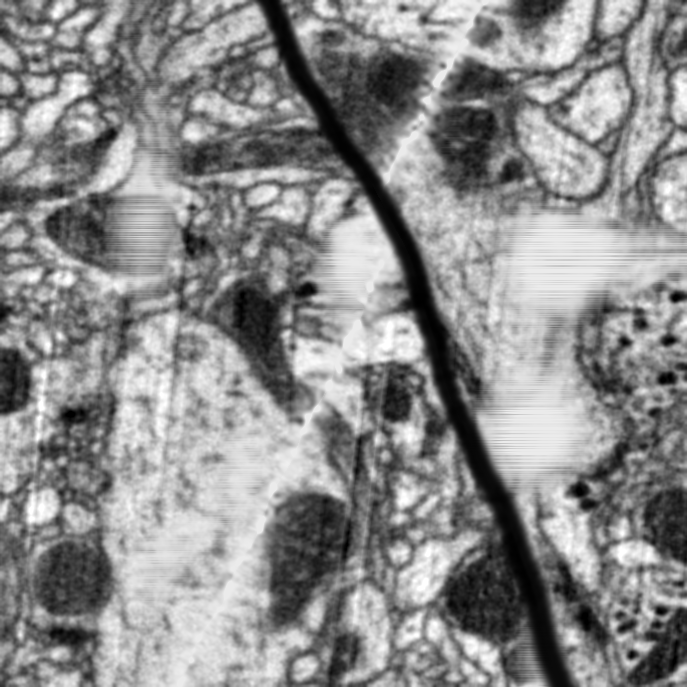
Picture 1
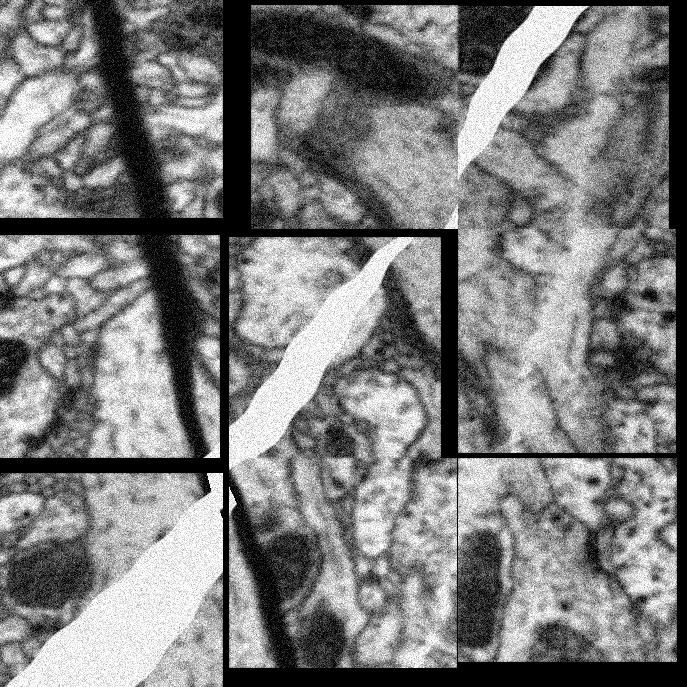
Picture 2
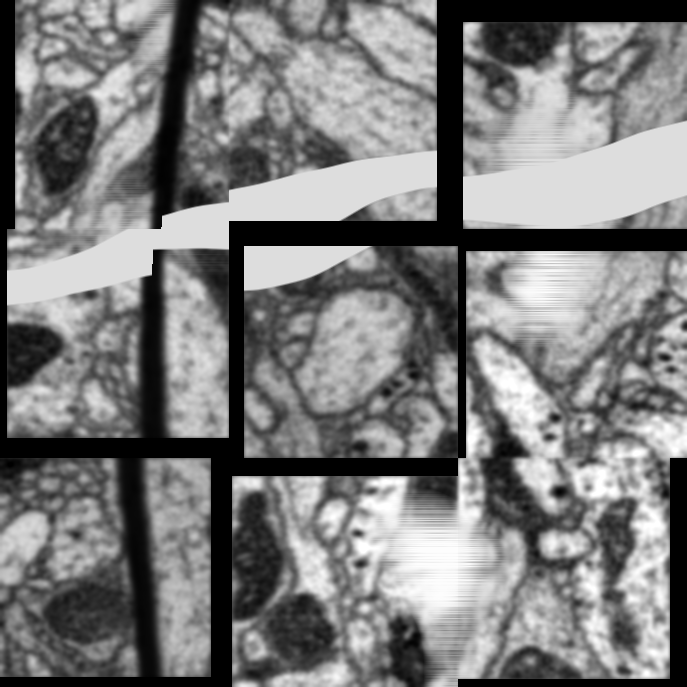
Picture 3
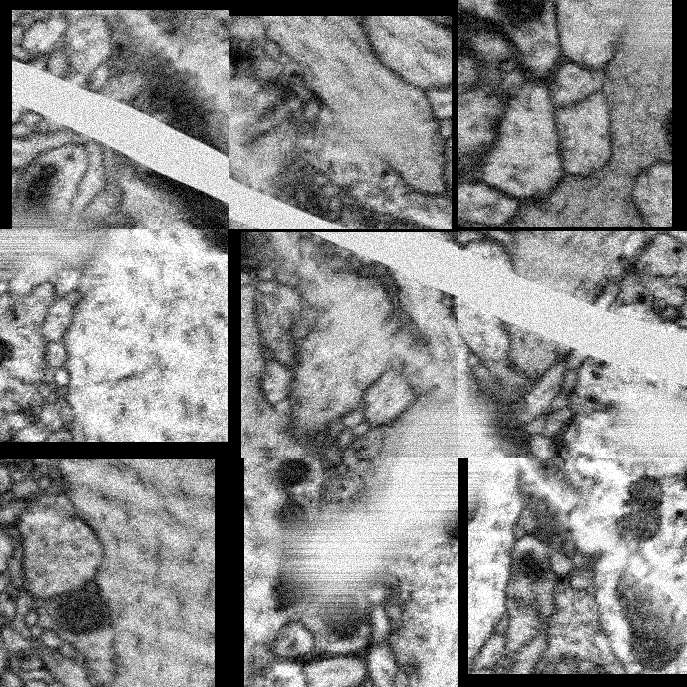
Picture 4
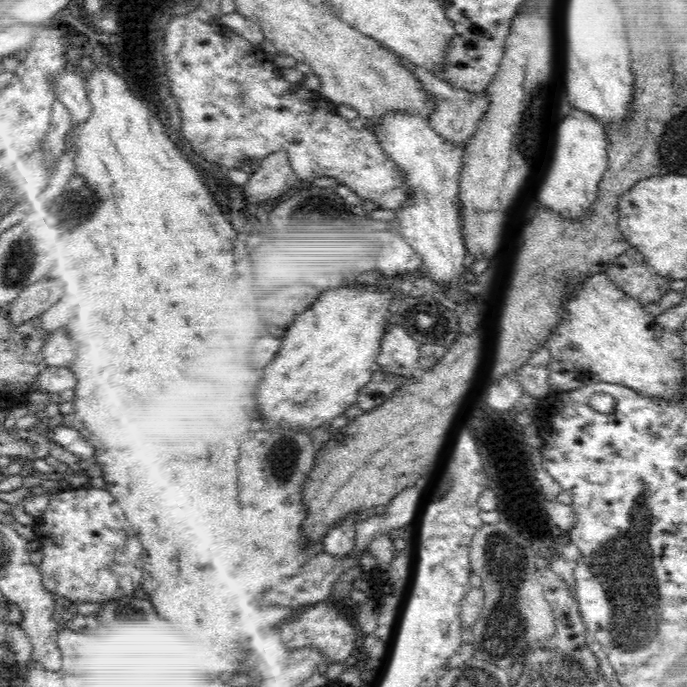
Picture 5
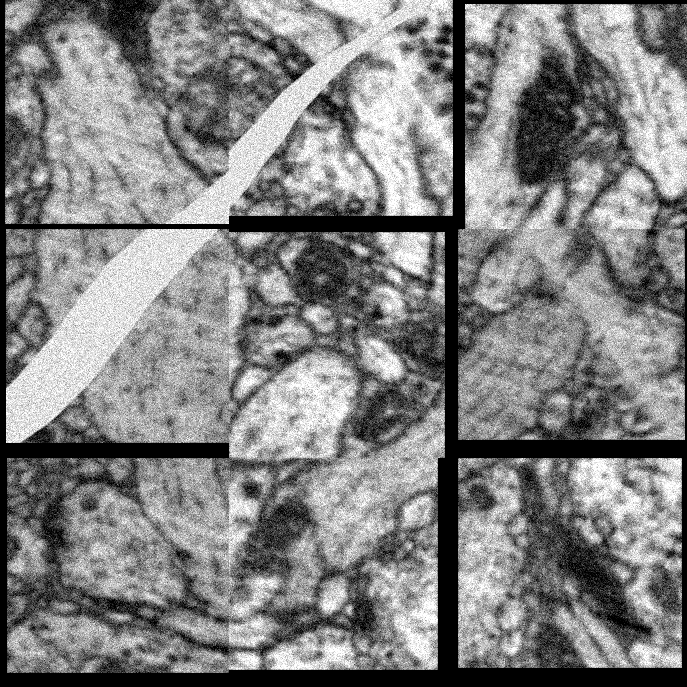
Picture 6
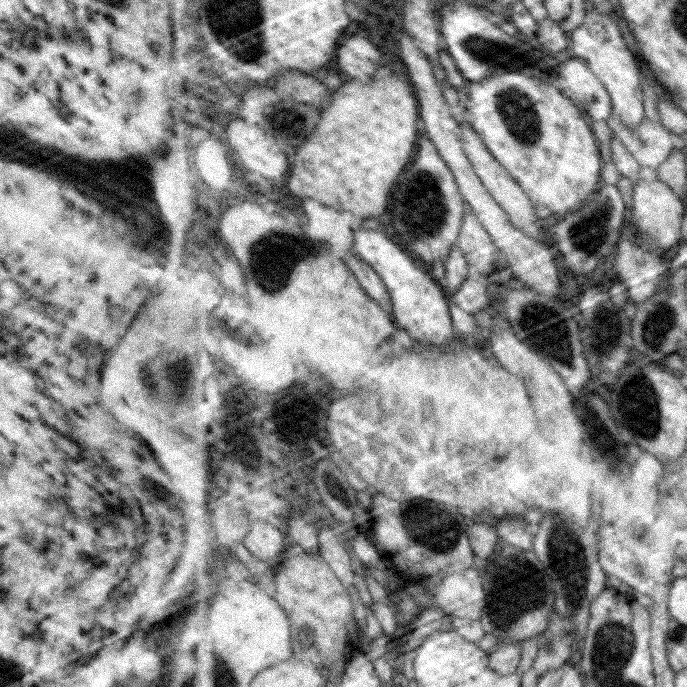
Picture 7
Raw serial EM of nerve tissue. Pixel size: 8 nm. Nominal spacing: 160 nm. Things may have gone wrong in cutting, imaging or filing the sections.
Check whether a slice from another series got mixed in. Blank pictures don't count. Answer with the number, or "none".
7

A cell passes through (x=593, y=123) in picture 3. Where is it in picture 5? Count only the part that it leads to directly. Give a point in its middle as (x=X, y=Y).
(x=568, y=160)

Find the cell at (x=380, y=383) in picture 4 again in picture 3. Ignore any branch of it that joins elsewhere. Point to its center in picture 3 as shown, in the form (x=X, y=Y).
(x=375, y=445)

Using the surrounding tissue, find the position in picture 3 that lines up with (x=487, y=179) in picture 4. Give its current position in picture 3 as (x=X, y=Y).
(x=508, y=255)

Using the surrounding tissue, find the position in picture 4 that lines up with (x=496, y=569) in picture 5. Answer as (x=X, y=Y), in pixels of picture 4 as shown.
(x=525, y=591)

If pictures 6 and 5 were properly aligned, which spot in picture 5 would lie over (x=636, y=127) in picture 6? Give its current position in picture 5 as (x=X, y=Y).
(x=577, y=85)

